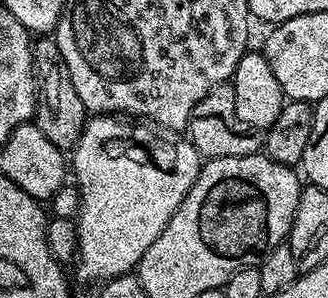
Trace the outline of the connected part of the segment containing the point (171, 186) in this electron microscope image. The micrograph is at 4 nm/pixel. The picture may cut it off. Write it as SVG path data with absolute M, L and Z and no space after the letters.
M102 114L85 121L82 136L70 151L70 174L73 179L76 177L74 185L80 191L80 208L75 219L74 267L82 281L96 282L99 278L109 280L127 275L133 268L139 267L146 248L150 248L150 244L162 236L162 228L170 224L170 216L174 216L178 204L182 204L190 192L202 165L200 154L191 142L175 142L172 138L175 137L165 136L151 125L133 124L124 116Z

